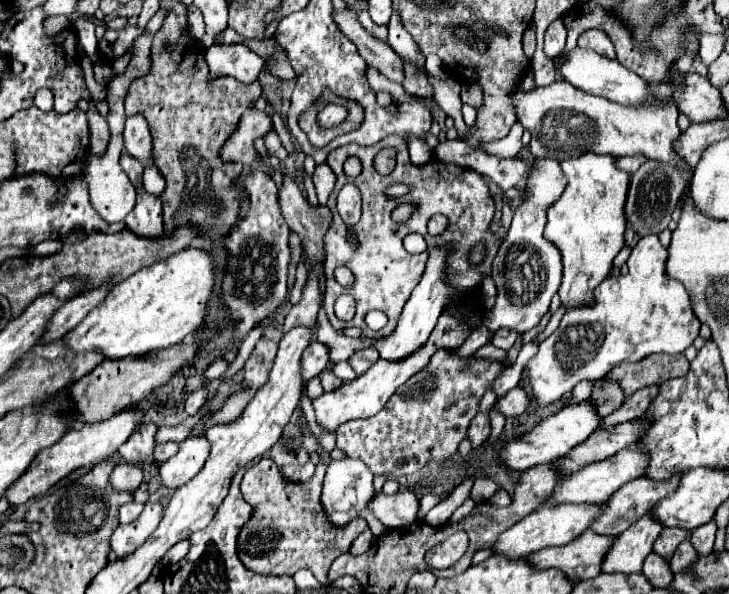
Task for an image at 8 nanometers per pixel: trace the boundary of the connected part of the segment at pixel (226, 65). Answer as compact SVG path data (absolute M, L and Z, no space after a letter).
M243 43L211 45L207 49L207 63L211 77L231 75L243 83L255 81L263 67L263 59Z

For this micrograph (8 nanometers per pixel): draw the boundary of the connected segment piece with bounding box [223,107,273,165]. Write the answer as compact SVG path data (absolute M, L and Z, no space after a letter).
M249 107L243 113L233 137L229 137L227 145L223 145L223 159L243 165L255 163L259 157L259 151L255 149L255 139L265 137L265 133L271 127L273 127L271 117L265 111L257 107Z

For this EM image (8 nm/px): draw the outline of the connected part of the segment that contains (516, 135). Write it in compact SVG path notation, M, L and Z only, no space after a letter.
M516 122L506 137L501 140L481 143L481 148L487 153L500 158L515 158L523 147L521 138L524 129L519 122Z

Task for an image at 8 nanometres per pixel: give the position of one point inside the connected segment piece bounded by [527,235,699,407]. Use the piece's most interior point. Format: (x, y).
(645, 312)

